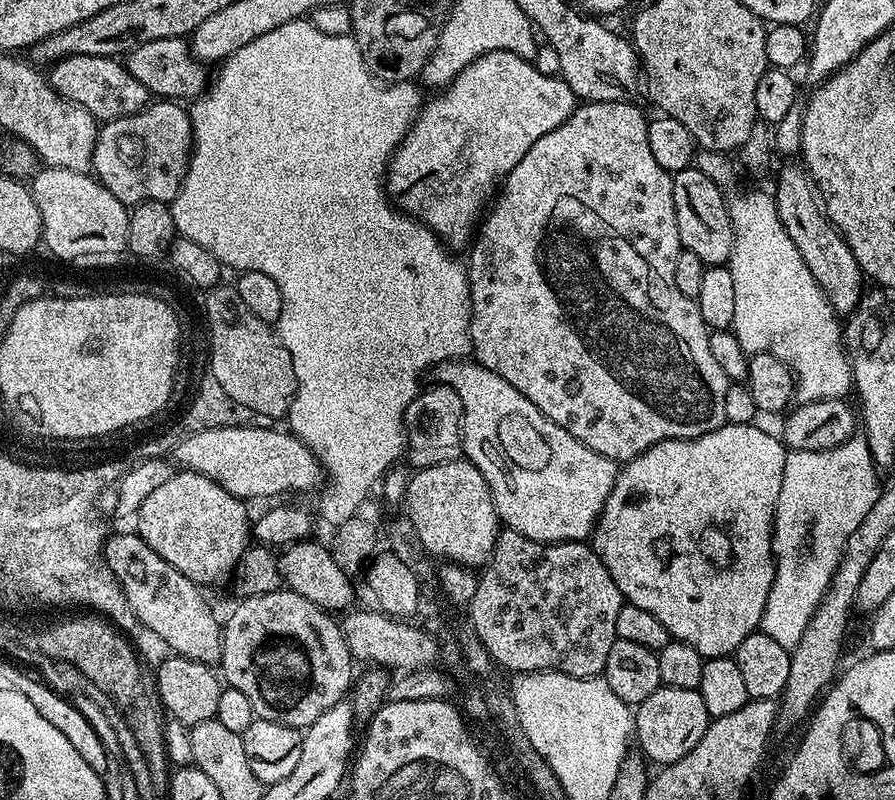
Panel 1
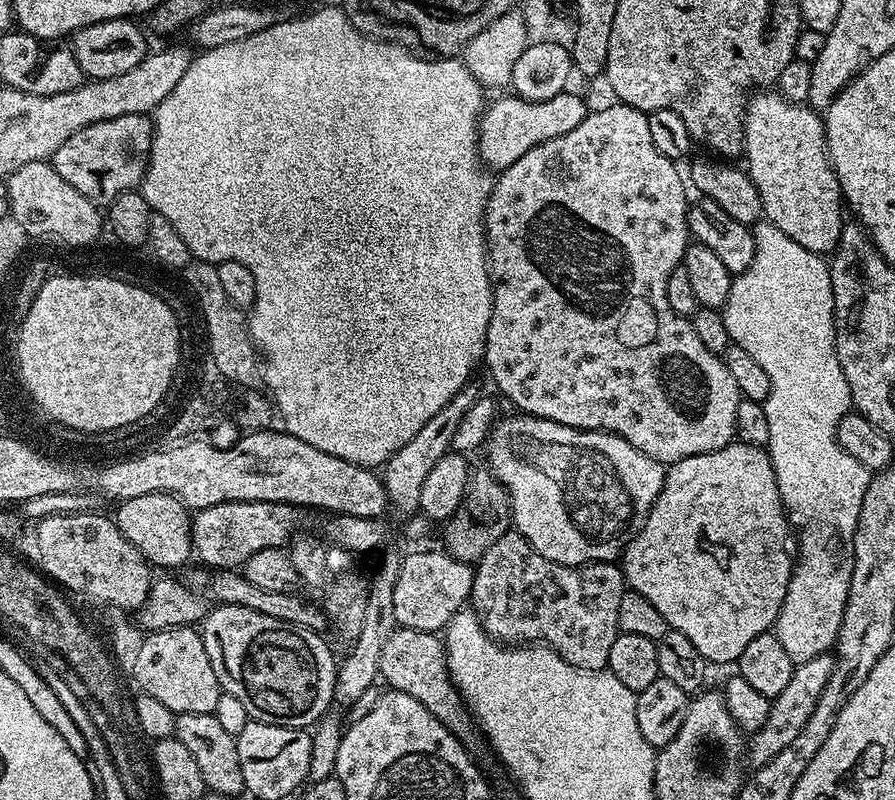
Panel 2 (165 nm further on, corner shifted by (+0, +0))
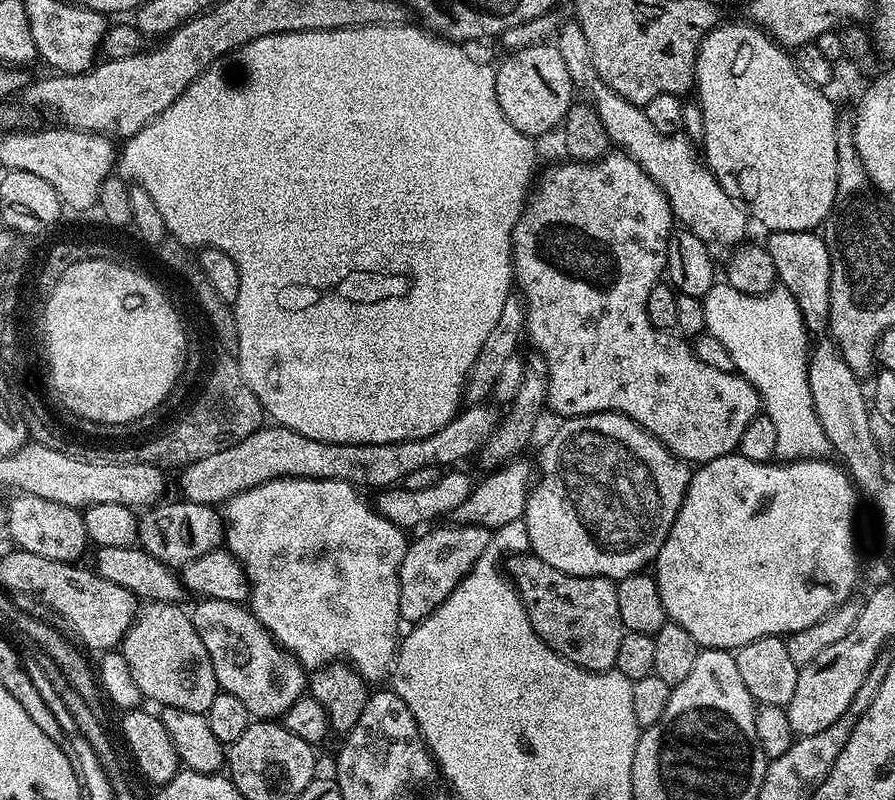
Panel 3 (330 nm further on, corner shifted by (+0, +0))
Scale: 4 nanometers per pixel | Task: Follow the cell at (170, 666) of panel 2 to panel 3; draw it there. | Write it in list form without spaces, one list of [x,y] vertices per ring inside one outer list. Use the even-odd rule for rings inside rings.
[[[149,603],[148,608],[139,613],[135,624],[122,641],[122,651],[138,682],[141,697],[157,700],[157,705],[166,708],[181,708],[207,714],[210,702],[214,702],[217,692],[221,691],[216,681],[214,666],[198,630],[194,630],[192,617],[183,612],[180,604]]]

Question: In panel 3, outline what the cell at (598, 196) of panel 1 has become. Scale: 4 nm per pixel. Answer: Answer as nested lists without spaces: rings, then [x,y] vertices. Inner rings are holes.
[[[623,150],[609,151],[607,156],[601,156],[598,160],[582,160],[579,162],[567,162],[568,164],[556,164],[549,172],[541,171],[538,179],[535,181],[534,187],[531,189],[530,195],[524,205],[523,210],[520,211],[518,222],[512,231],[512,271],[514,273],[514,284],[518,289],[519,295],[524,302],[524,327],[526,329],[526,336],[532,339],[532,344],[535,351],[546,362],[546,370],[548,371],[548,402],[547,407],[552,408],[560,415],[560,418],[571,418],[573,416],[589,416],[595,412],[621,412],[623,416],[628,416],[638,426],[642,426],[654,438],[658,438],[658,442],[662,442],[671,452],[679,458],[692,466],[699,466],[701,464],[708,464],[714,458],[722,458],[723,456],[733,455],[739,449],[740,439],[742,433],[746,430],[746,426],[750,426],[750,422],[758,415],[761,415],[762,405],[760,396],[756,392],[756,387],[753,386],[744,376],[736,372],[727,372],[726,370],[717,370],[714,366],[706,366],[706,362],[702,362],[702,358],[698,358],[695,347],[687,339],[681,338],[679,335],[673,334],[671,331],[663,332],[658,330],[650,322],[650,318],[646,314],[646,298],[650,298],[650,290],[656,284],[661,283],[662,277],[665,275],[668,267],[668,241],[674,235],[674,217],[672,214],[672,207],[668,201],[668,195],[661,190],[659,185],[656,184],[654,178],[650,176],[642,168],[640,163],[627,152]]]

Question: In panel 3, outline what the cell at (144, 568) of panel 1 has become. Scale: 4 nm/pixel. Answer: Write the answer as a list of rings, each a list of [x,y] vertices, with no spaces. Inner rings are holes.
[[[37,496],[15,497],[13,504],[7,505],[8,526],[7,535],[12,535],[12,540],[17,549],[30,554],[42,554],[42,558],[50,558],[58,562],[71,564],[79,561],[80,555],[90,548],[90,541],[86,534],[84,518],[79,508],[71,508],[62,502],[50,502],[46,498]]]

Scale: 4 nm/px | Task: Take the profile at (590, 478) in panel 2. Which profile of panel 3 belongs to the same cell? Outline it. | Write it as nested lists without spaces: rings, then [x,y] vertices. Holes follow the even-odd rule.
[[[595,412],[594,414],[590,414],[589,416],[573,416],[571,418],[565,419],[563,421],[564,424],[560,429],[557,430],[556,433],[552,436],[552,441],[549,442],[548,445],[545,446],[544,449],[540,452],[540,468],[538,464],[538,472],[540,476],[538,479],[531,485],[530,491],[528,493],[528,501],[526,502],[526,506],[524,507],[524,514],[522,517],[522,522],[526,526],[526,530],[528,531],[528,546],[529,549],[534,553],[538,558],[542,558],[542,562],[550,562],[550,566],[554,566],[554,570],[562,570],[566,574],[570,574],[571,576],[604,576],[608,580],[621,580],[624,576],[629,576],[630,574],[634,574],[635,572],[645,571],[655,561],[656,555],[658,554],[658,550],[662,550],[662,542],[666,542],[666,534],[670,534],[670,526],[674,526],[674,518],[678,514],[678,510],[682,506],[682,498],[686,494],[686,490],[688,489],[688,478],[690,475],[690,468],[687,463],[683,460],[679,460],[677,456],[673,452],[669,450],[662,442],[658,442],[658,438],[654,438],[649,434],[646,429],[642,426],[638,426],[635,422],[633,422],[630,417],[623,416],[621,412]]]

